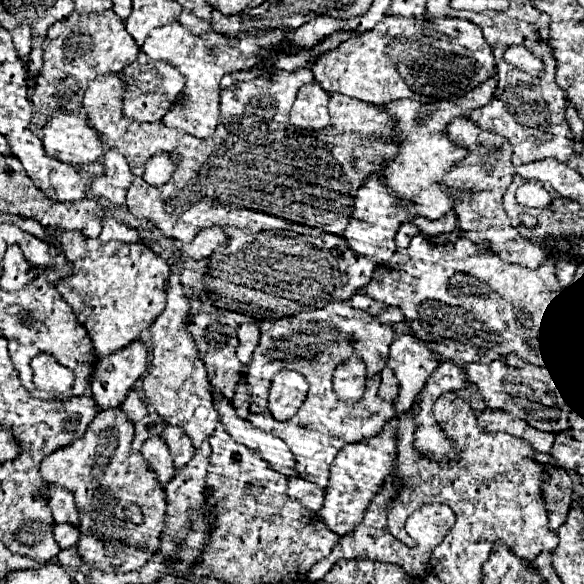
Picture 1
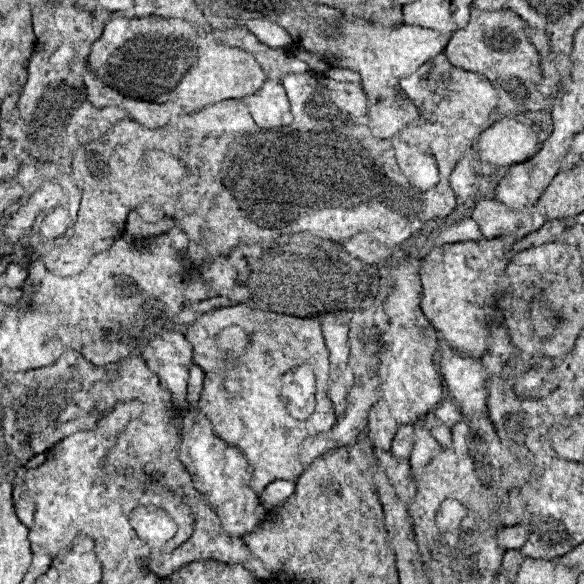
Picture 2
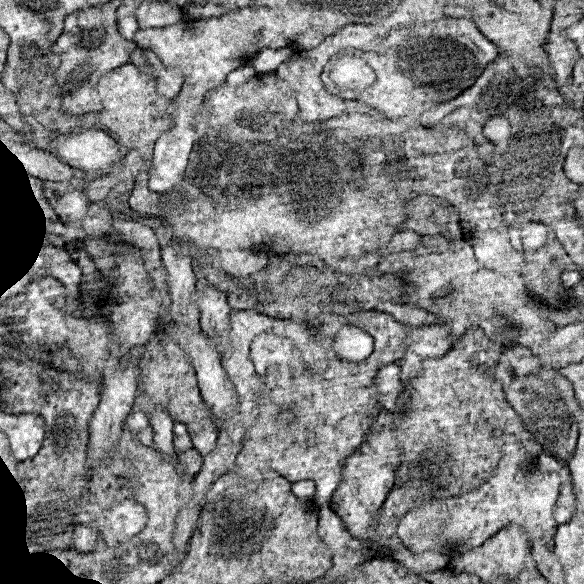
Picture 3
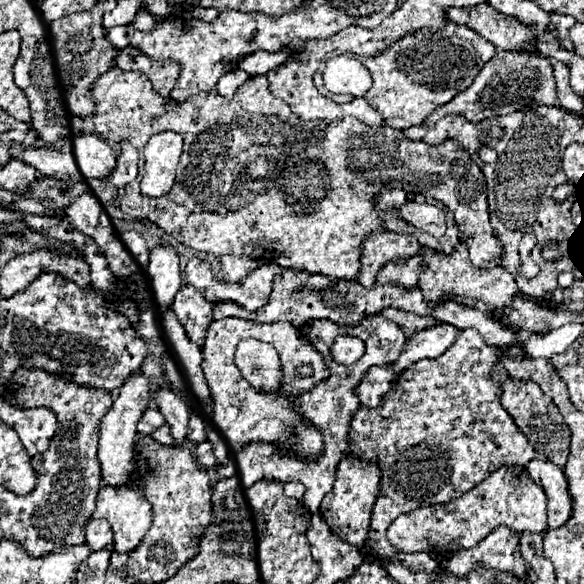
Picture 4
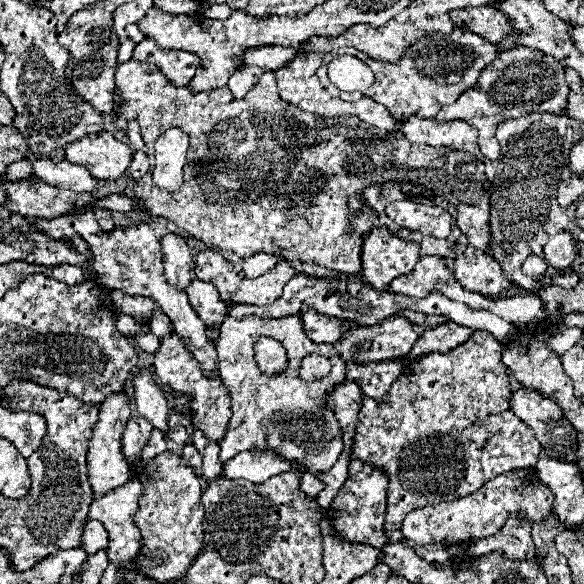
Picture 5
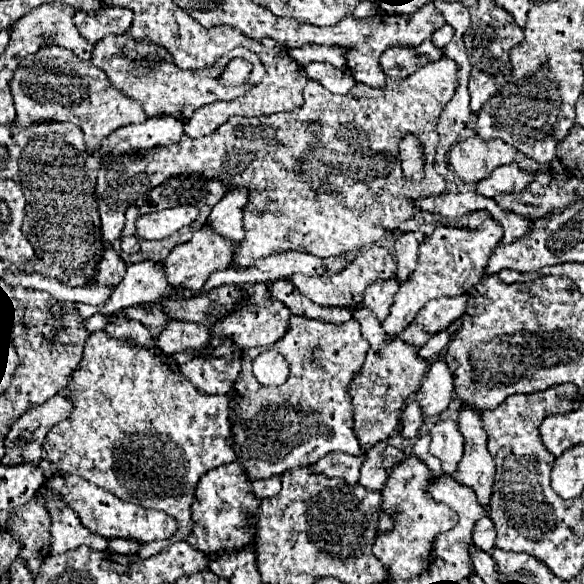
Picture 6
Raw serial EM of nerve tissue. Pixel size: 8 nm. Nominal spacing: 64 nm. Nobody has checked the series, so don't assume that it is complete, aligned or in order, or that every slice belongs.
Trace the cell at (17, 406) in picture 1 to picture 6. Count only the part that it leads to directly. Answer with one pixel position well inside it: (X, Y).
(529, 518)

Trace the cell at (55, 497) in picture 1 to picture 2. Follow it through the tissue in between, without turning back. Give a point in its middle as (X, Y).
(512, 508)

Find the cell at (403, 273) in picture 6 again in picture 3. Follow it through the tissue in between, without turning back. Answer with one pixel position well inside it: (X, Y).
(168, 377)

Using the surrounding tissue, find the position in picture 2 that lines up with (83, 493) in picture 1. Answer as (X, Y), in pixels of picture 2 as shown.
(500, 493)

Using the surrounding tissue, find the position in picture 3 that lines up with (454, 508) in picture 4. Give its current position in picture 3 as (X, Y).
(465, 504)

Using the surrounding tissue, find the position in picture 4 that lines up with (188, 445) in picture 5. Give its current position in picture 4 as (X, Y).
(202, 440)

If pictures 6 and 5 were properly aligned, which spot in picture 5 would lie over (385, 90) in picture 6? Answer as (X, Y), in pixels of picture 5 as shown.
(198, 90)

